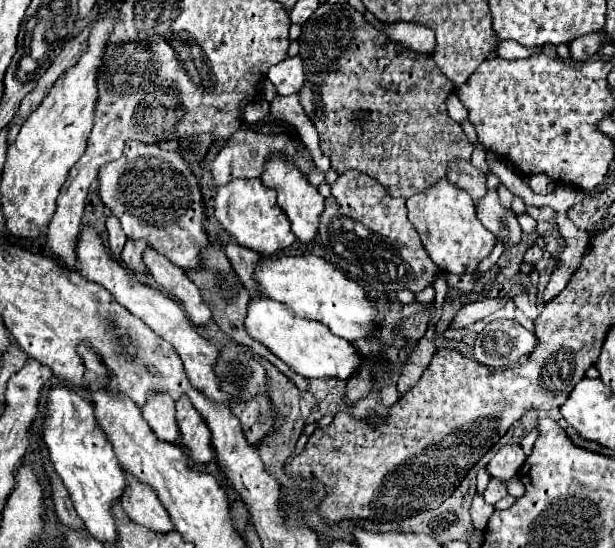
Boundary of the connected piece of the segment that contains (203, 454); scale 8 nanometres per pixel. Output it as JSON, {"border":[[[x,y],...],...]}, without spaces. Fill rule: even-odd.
{"border":[[[187,397],[177,401],[177,425],[185,447],[191,451],[195,463],[209,463],[215,455],[211,445],[211,431],[207,429],[205,419],[191,405]]]}

